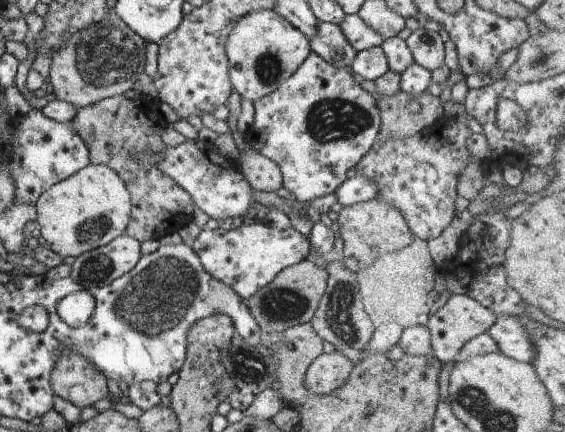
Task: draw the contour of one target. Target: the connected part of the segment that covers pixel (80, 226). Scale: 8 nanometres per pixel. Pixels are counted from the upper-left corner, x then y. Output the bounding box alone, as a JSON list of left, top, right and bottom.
[35,162,131,259]

